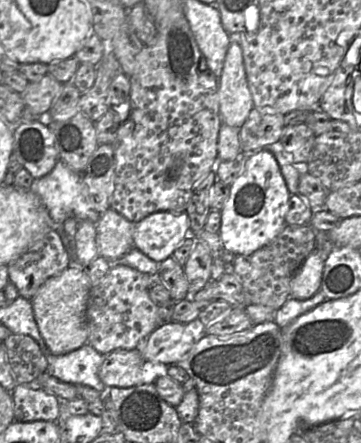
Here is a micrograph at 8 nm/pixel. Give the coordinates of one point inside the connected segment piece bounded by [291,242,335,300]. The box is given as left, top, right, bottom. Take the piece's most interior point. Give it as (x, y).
(307, 281)

